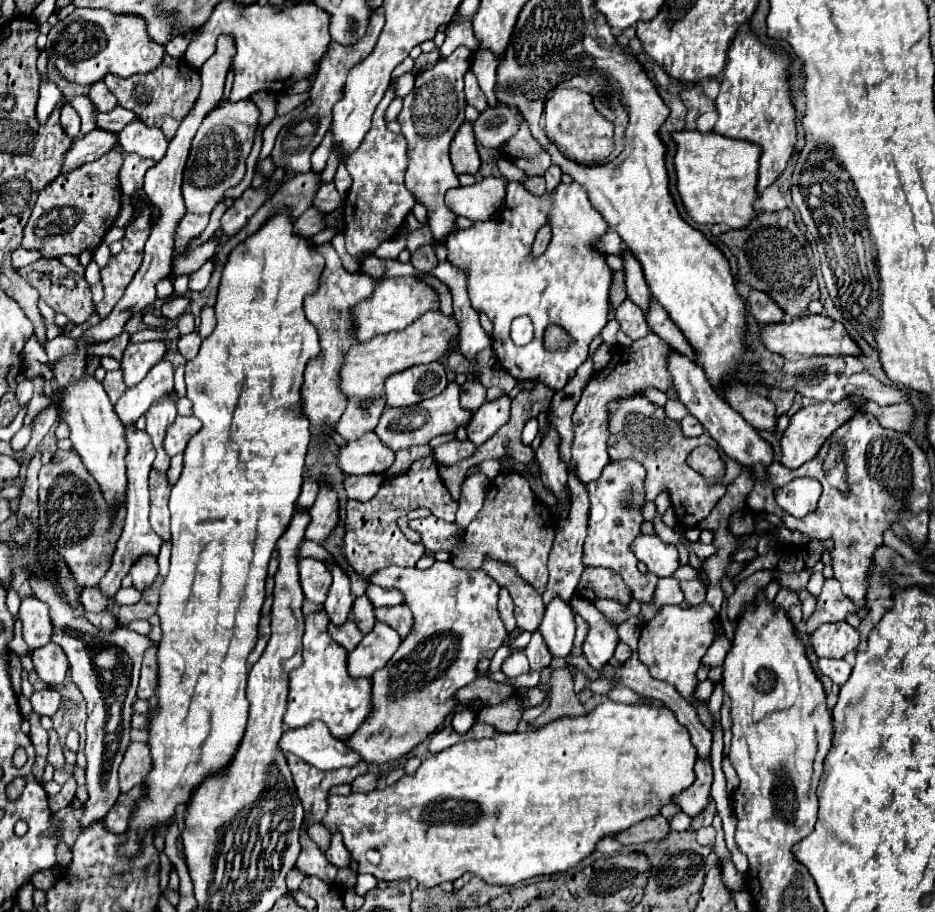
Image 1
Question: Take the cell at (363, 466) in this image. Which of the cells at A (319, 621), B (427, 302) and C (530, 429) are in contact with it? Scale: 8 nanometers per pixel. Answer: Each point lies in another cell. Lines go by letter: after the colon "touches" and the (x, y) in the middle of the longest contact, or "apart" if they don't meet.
A: apart
B: apart
C: apart

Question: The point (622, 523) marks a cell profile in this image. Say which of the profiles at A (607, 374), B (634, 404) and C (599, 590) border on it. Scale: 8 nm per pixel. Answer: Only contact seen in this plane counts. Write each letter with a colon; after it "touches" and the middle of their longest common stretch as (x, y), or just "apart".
A: touches (601, 473)
B: touches (643, 467)
C: touches (615, 573)

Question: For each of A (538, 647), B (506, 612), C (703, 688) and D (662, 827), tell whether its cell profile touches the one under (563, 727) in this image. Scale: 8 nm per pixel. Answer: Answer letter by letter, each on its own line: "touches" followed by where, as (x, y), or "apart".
A: apart
B: apart
C: apart
D: touches (636, 824)

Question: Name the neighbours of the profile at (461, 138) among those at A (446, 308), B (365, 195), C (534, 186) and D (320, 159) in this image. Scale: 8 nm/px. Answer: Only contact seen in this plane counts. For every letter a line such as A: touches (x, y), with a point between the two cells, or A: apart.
A: apart
B: apart
C: apart
D: apart

